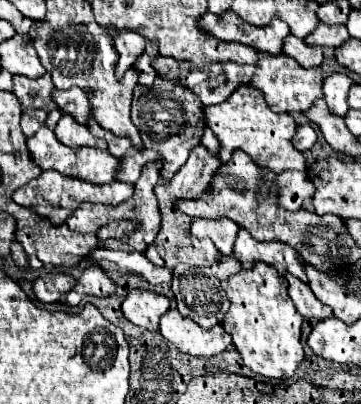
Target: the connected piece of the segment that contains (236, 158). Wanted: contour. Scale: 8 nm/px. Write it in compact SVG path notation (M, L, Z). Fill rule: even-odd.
M236 151L230 159L230 163L222 165L216 175L212 177L210 183L210 191L204 193L200 199L182 199L176 203L176 207L180 211L184 211L190 217L204 217L204 219L230 219L234 223L238 223L240 227L244 227L256 241L282 241L288 243L290 247L294 247L302 259L316 267L318 271L330 273L332 269L338 267L330 267L330 263L326 263L326 255L310 255L310 251L306 251L306 231L310 231L310 227L322 227L322 219L316 213L308 213L304 209L299 209L290 213L278 205L274 205L276 195L270 193L270 197L262 203L254 203L254 193L260 191L260 181L258 181L258 173L266 173L266 185L274 183L276 175L270 175L270 171L262 171L246 153Z

